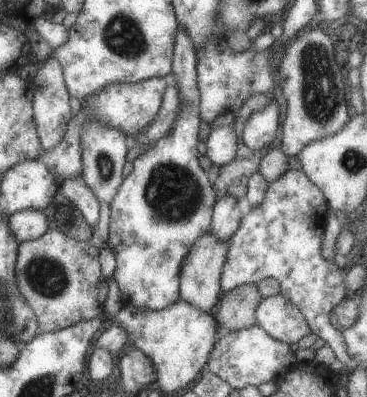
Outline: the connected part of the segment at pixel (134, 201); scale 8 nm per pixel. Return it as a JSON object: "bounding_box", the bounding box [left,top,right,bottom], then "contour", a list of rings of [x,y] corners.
{"bounding_box":[107,27,216,311],"contour":[[[178,27],[174,35],[171,74],[176,79],[176,89],[180,93],[180,107],[176,121],[172,123],[168,135],[156,139],[146,151],[132,161],[132,171],[122,179],[114,199],[110,203],[107,246],[115,258],[115,271],[112,278],[120,290],[120,300],[124,307],[160,311],[179,301],[179,278],[182,259],[188,255],[192,243],[209,231],[212,209],[216,195],[211,187],[211,176],[198,164],[198,126],[201,122],[198,113],[199,93],[196,85],[196,49],[186,33]]]}

